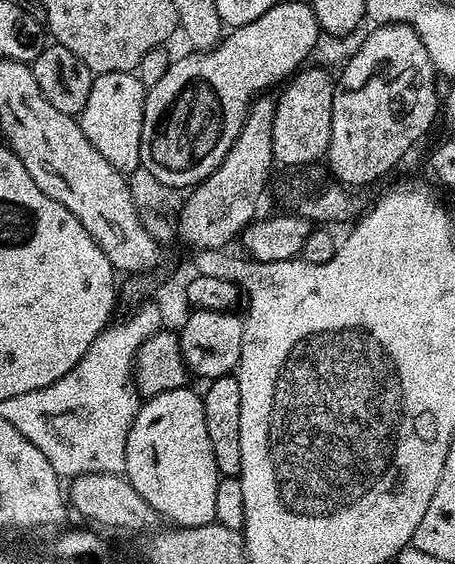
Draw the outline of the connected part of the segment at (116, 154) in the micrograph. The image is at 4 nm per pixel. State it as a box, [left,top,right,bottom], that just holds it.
[79,73,147,175]

